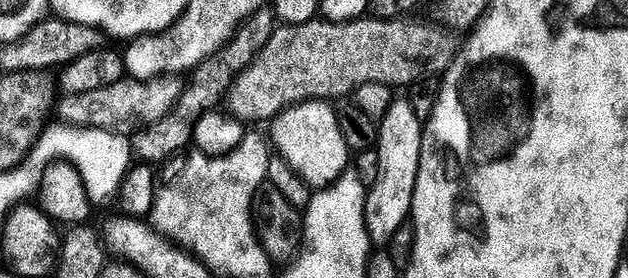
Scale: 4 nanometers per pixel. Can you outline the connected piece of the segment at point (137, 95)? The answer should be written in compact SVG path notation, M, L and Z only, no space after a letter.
M160 75L150 80L125 77L114 85L94 93L63 96L57 114L65 124L75 127L92 127L120 136L133 136L144 127L156 124L172 111L185 89L185 82L176 75Z

